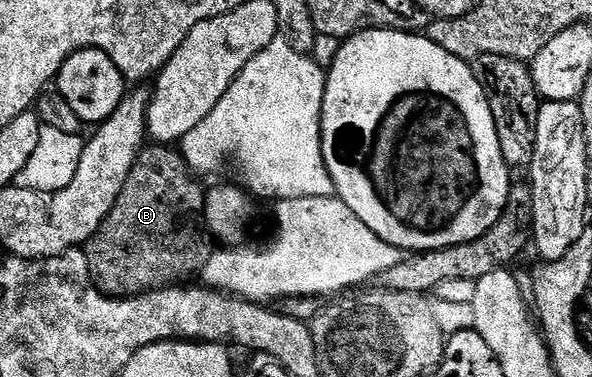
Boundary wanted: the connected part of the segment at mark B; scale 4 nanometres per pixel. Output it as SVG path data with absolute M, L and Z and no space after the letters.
M149 145L137 156L137 164L127 177L123 193L119 193L119 201L115 201L103 225L83 244L91 281L104 295L111 299L130 299L160 287L185 285L200 276L215 247L203 234L198 219L205 214L207 191L196 178L200 179L176 146Z

